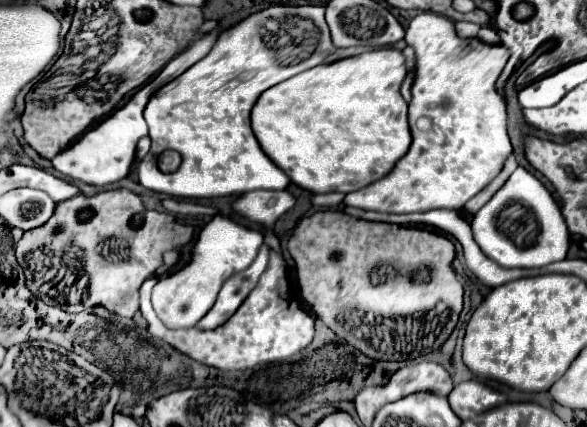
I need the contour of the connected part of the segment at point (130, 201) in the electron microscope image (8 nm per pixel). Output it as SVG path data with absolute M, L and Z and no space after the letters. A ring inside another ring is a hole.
M116 189L116 191L104 191L98 195L92 195L90 199L82 193L56 205L52 221L46 225L40 225L38 229L26 231L16 245L16 257L22 263L26 263L26 255L40 249L48 249L54 253L54 245L62 245L62 249L76 247L82 251L82 269L88 273L88 297L82 301L82 307L94 307L102 305L108 311L122 315L122 317L134 317L134 313L140 309L138 303L138 289L140 285L154 275L154 271L162 263L164 251L170 251L174 247L182 247L192 239L194 227L182 225L174 219L170 213L158 213L148 211L138 195L134 195L128 189ZM82 211L92 211L90 219L80 219ZM134 215L142 215L140 225L132 225ZM114 239L126 241L128 253L124 255L122 245L114 245Z

